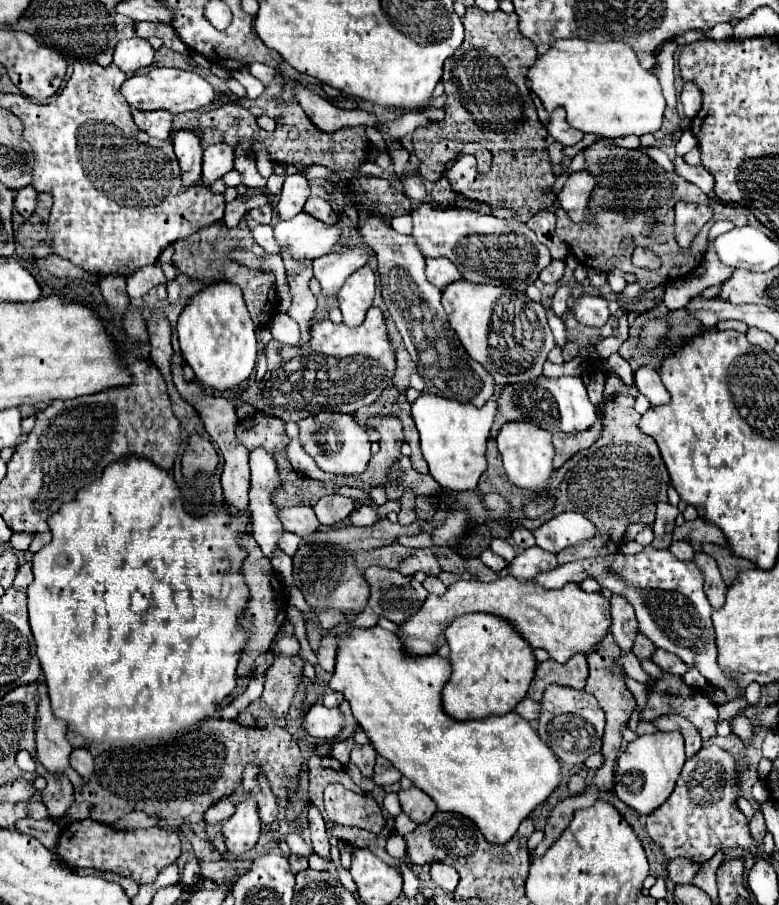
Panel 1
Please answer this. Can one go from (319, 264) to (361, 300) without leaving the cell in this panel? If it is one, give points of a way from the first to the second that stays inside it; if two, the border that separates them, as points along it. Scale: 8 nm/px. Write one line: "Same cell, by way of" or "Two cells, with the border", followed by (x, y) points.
Two cells, with the border (336, 297), (344, 281), (354, 271), (368, 264)

